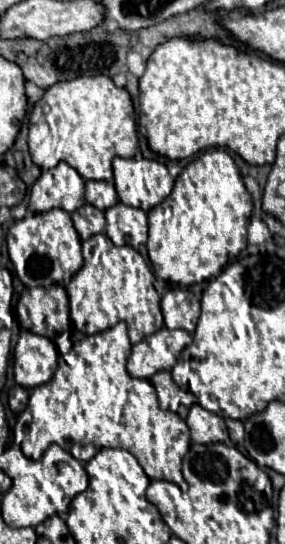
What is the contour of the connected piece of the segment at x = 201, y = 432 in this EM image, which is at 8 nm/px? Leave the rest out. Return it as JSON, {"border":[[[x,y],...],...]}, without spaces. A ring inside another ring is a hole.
{"border":[[[193,405],[187,415],[187,425],[191,429],[191,441],[201,445],[213,445],[213,443],[225,443],[229,441],[229,433],[225,427],[225,421],[203,409],[201,405]]]}

